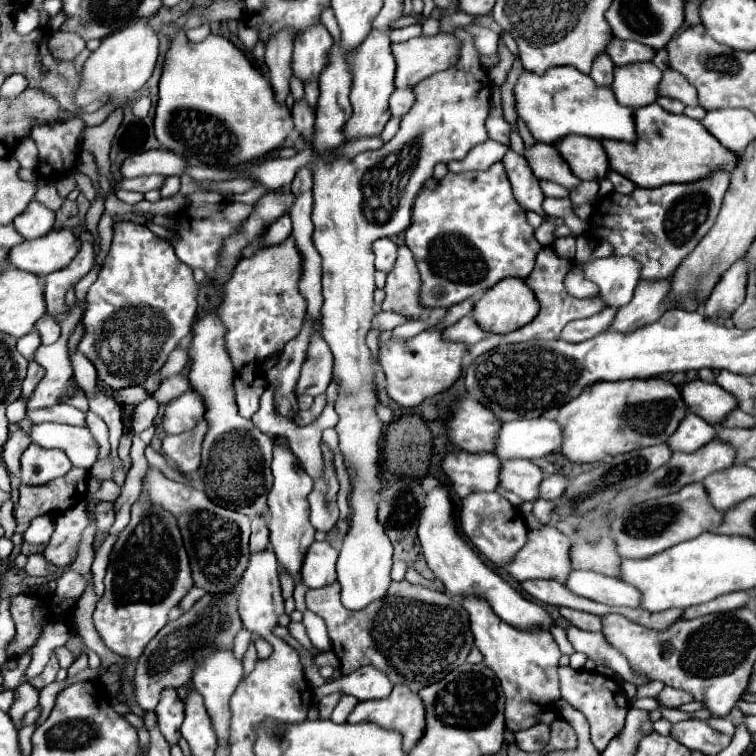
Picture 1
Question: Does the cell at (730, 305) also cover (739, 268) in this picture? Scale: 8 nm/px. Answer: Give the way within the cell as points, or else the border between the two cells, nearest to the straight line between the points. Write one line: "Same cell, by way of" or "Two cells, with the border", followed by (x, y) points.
Same cell, by way of (733, 287)

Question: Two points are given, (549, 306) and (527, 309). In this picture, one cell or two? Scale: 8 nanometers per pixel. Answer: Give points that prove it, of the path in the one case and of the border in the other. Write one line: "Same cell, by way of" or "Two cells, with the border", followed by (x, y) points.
Two cells, with the border (504, 336), (518, 328), (522, 328), (522, 326), (531, 322), (538, 315), (539, 302), (536, 300), (532, 289), (528, 288), (524, 280)

